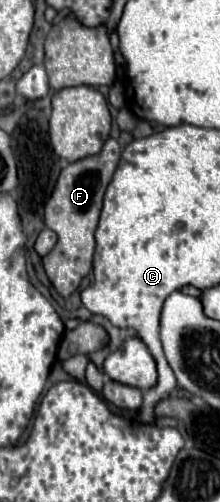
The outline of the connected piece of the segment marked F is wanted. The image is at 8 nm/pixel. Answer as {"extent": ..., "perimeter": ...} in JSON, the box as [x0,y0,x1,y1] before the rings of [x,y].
{"extent":[42,138,122,298],"perimeter":[[[108,138],[98,154],[90,158],[82,158],[78,162],[70,162],[66,168],[62,168],[56,180],[56,186],[52,190],[52,196],[44,206],[44,222],[50,230],[56,232],[58,242],[42,258],[42,264],[54,290],[62,298],[72,296],[72,292],[80,286],[82,278],[88,276],[92,270],[92,254],[96,248],[94,232],[102,212],[104,192],[112,180],[112,174],[120,162],[120,156],[122,156],[122,148],[118,146],[118,140]]]}

